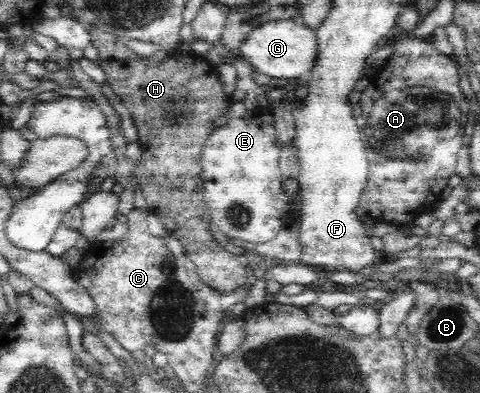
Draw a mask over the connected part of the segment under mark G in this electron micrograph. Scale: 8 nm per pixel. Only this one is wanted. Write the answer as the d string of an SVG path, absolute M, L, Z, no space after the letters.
M279 19L263 23L255 31L251 31L247 42L241 47L240 53L247 58L259 73L281 79L308 77L319 55L316 30L294 20Z

